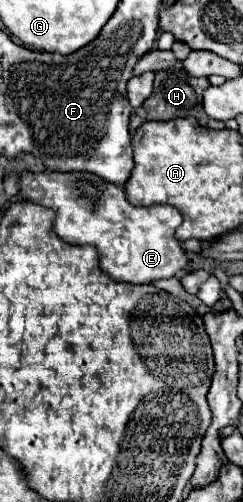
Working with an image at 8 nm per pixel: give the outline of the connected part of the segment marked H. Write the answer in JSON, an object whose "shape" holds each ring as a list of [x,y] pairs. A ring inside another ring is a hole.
{"shape":[[[174,67],[168,71],[158,71],[156,79],[154,79],[154,93],[144,102],[142,107],[132,111],[130,117],[130,131],[136,131],[138,125],[142,125],[148,119],[159,120],[174,119],[174,117],[196,117],[200,125],[206,127],[214,127],[214,129],[224,129],[226,125],[214,119],[208,119],[204,109],[202,109],[202,93],[204,89],[210,87],[210,81],[206,77],[190,77],[188,73],[184,73],[182,67]],[[160,115],[160,117],[154,117]]]}

